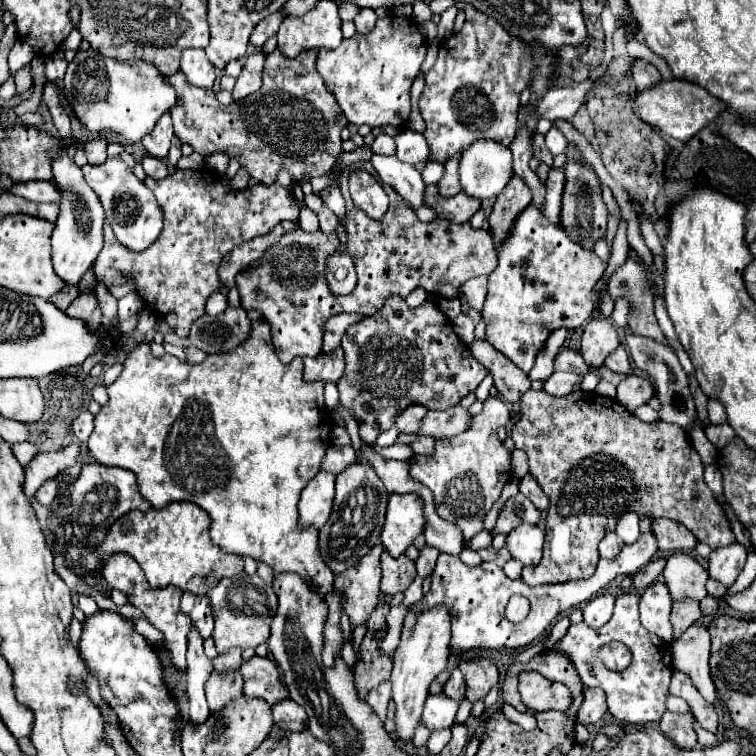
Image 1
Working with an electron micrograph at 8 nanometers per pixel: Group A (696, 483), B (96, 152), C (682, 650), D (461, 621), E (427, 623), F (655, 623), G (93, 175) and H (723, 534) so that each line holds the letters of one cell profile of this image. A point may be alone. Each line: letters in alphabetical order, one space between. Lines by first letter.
A H
B
C
D
E
F
G

